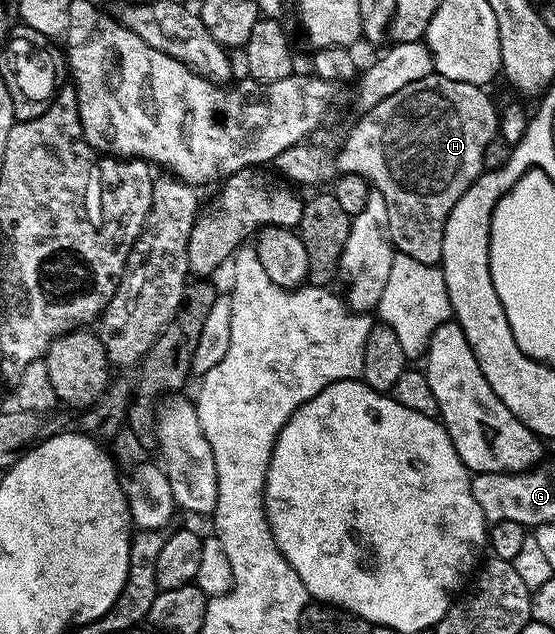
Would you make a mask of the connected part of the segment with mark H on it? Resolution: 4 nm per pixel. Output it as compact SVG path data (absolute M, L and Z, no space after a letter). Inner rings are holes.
M434 73L421 77L421 81L413 81L413 85L397 89L397 93L389 93L380 104L362 112L335 159L339 175L357 173L385 197L391 246L398 254L413 257L413 261L421 261L428 269L442 264L449 213L453 213L453 205L457 205L459 198L470 191L483 174L485 145L499 134L501 115L498 110L495 112L495 103L485 92L483 87L465 81L449 81L449 77Z

